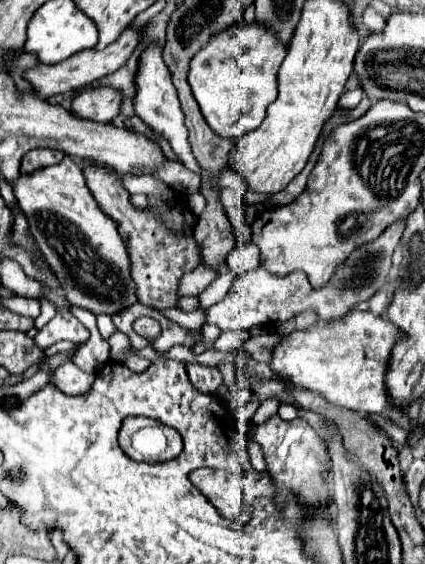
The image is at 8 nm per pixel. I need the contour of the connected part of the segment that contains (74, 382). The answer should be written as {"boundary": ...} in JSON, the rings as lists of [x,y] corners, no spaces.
{"boundary":[[[66,361],[56,371],[52,371],[48,383],[54,383],[54,387],[58,387],[58,391],[66,395],[84,395],[90,391],[92,381],[94,381],[92,373],[84,373],[72,361]]]}

